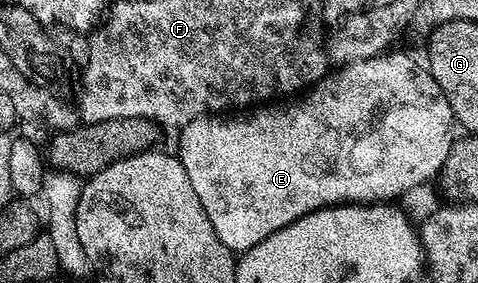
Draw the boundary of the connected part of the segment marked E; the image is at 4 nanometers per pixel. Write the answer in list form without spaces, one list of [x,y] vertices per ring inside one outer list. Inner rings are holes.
[[[393,52],[339,67],[335,71],[338,72],[335,76],[333,74],[323,76],[317,84],[289,102],[270,102],[265,106],[243,111],[241,114],[207,114],[188,122],[186,127],[177,133],[176,155],[182,161],[184,170],[188,170],[188,182],[192,182],[192,190],[196,190],[196,198],[200,198],[200,206],[204,206],[204,214],[208,214],[208,222],[212,222],[212,230],[216,230],[220,242],[224,242],[224,246],[228,246],[231,252],[235,254],[246,252],[264,238],[268,238],[268,234],[276,234],[276,230],[321,208],[333,208],[340,204],[394,202],[397,201],[397,196],[420,187],[425,180],[433,181],[439,175],[456,139],[454,112],[450,109],[448,98],[434,81],[434,75],[429,67],[422,65],[421,68],[412,57],[405,56],[402,52]]]

